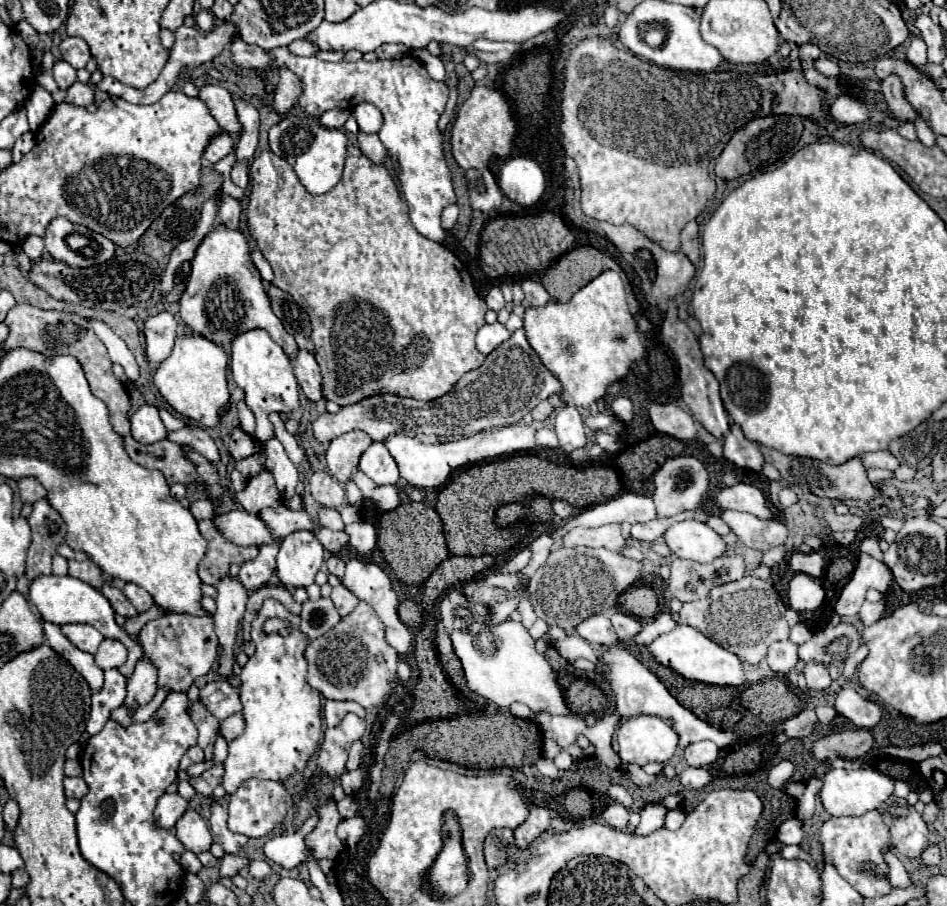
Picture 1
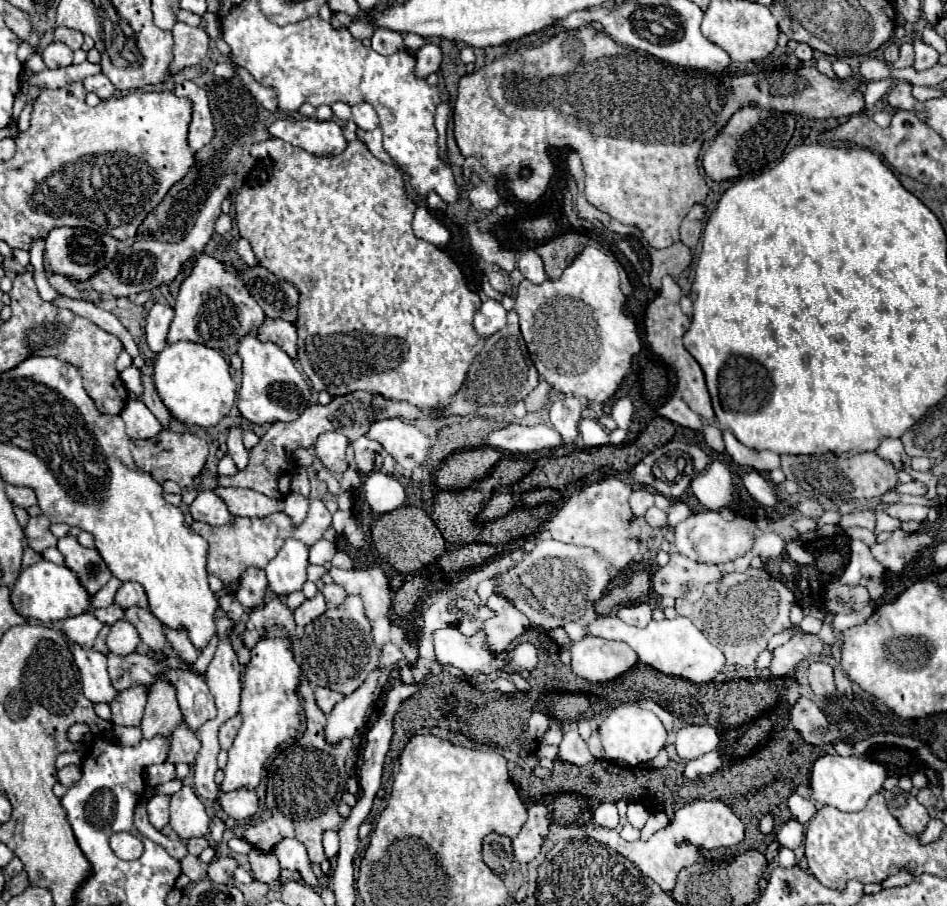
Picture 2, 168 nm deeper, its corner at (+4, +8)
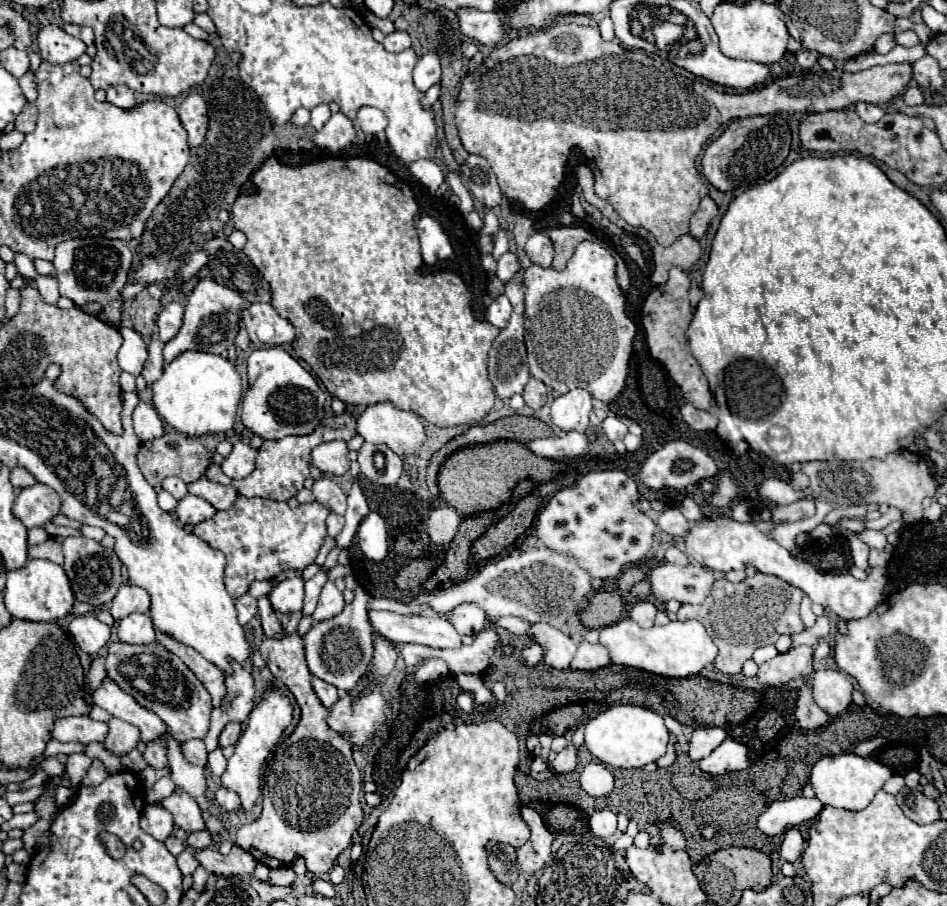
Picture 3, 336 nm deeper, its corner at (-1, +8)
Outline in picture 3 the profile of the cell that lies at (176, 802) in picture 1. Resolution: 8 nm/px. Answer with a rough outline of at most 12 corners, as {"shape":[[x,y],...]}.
{"shape":[[148,805],[140,825],[154,839],[172,835],[174,819],[162,805]]}

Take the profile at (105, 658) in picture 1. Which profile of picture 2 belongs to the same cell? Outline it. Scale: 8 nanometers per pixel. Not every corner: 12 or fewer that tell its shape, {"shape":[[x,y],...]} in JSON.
{"shape":[[119,619],[107,635],[107,647],[117,655],[133,653],[137,629]]}

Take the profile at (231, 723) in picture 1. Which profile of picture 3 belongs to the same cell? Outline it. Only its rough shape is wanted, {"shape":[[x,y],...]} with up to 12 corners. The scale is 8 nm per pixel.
{"shape":[[228,723],[220,735],[220,747],[236,745],[240,723]]}

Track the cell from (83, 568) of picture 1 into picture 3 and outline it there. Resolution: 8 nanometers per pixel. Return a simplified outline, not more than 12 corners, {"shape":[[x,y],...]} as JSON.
{"shape":[[82,535],[64,539],[64,571],[76,601],[108,607],[120,561]]}

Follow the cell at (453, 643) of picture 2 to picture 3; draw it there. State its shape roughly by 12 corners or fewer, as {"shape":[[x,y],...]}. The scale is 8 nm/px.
{"shape":[[374,609],[374,633],[392,643],[458,649],[456,629],[442,619]]}

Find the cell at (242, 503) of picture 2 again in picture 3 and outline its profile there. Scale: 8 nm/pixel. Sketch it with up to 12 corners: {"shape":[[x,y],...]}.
{"shape":[[200,477],[190,483],[192,495],[216,509],[230,509],[240,497],[232,485]]}

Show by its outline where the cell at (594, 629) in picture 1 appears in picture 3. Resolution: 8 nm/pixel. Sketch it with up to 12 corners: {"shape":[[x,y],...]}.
{"shape":[[700,621],[600,629],[612,663],[698,675],[718,657]]}

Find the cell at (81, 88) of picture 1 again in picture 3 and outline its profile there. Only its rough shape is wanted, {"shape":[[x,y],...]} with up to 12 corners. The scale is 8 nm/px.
{"shape":[[126,85],[106,89],[106,101],[130,109],[136,105],[134,91]]}

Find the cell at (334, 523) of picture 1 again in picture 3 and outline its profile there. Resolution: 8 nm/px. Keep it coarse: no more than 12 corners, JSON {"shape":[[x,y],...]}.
{"shape":[[238,497],[194,527],[232,599],[314,563],[328,509]]}

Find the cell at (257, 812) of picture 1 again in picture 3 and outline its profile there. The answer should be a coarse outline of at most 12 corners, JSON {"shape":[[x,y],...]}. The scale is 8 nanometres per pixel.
{"shape":[[216,791],[216,801],[226,811],[238,811],[240,801],[234,791]]}

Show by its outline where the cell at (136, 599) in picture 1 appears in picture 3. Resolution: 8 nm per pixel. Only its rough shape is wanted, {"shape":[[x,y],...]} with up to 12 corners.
{"shape":[[122,585],[110,607],[120,621],[130,613],[148,613],[150,595]]}

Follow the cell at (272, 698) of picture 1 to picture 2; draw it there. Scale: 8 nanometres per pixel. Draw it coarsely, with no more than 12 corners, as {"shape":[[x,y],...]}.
{"shape":[[265,629],[243,675],[243,725],[221,791],[255,789],[297,737],[301,667]]}

